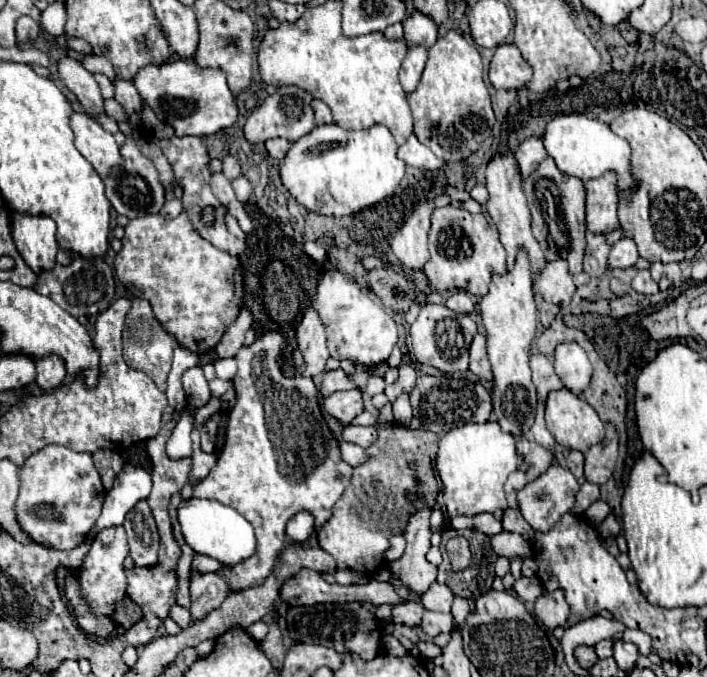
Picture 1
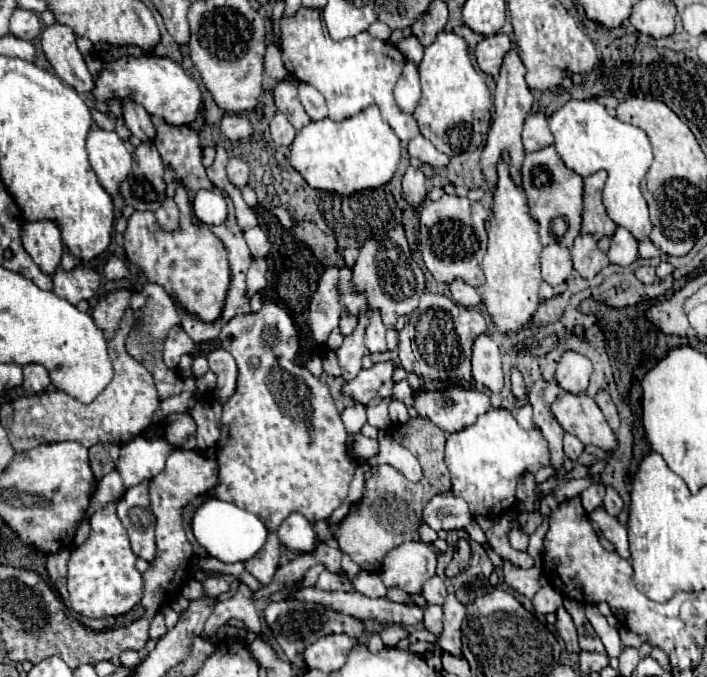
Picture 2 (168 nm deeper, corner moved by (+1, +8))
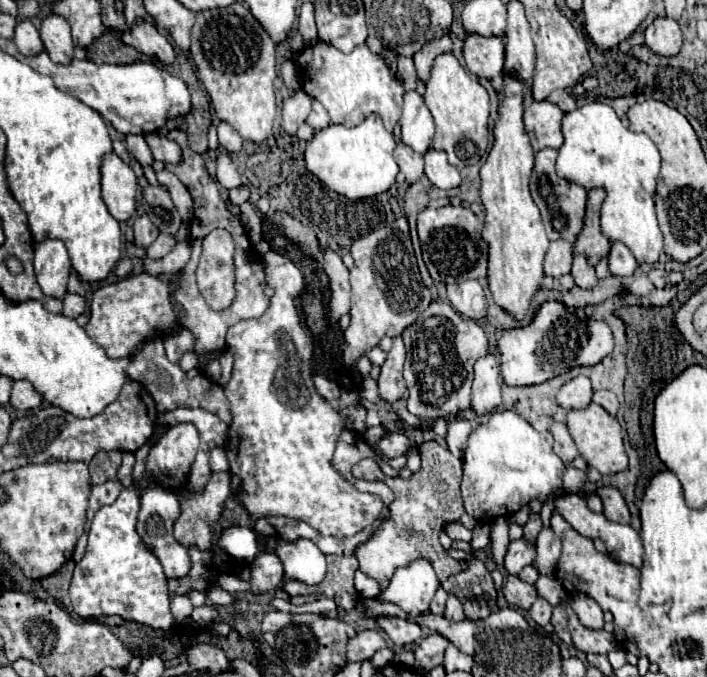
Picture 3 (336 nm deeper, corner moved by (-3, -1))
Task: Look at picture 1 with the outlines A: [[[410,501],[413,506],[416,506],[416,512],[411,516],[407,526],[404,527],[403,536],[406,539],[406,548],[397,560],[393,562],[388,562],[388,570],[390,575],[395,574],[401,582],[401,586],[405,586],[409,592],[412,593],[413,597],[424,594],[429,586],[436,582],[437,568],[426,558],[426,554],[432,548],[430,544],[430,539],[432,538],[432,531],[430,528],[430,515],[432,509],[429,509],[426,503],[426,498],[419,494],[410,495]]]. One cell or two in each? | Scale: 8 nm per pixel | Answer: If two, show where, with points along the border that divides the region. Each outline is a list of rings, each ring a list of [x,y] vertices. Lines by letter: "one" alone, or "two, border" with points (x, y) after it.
A: one

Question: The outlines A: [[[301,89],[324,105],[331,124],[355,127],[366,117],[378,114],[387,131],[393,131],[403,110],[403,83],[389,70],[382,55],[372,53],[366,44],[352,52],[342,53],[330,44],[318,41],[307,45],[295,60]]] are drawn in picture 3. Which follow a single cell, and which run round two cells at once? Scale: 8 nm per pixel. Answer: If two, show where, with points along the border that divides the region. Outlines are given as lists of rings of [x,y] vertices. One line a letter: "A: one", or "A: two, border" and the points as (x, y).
A: one

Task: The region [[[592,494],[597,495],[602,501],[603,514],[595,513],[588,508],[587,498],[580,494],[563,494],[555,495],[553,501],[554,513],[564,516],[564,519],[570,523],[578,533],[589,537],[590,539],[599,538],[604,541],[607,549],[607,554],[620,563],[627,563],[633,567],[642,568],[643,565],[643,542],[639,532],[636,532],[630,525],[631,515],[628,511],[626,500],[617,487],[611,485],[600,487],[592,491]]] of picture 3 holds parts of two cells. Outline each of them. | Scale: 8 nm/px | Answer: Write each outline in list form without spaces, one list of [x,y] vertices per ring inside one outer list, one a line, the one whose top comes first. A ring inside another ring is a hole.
[[[611,485],[600,487],[592,491],[602,501],[603,515],[613,523],[630,524],[631,515],[626,500],[617,487]]]
[[[563,494],[555,495],[553,501],[554,513],[564,516],[564,519],[570,523],[578,533],[589,537],[590,539],[599,538],[604,541],[607,554],[620,563],[627,563],[633,567],[642,568],[643,565],[643,542],[639,532],[631,527],[630,524],[613,523],[612,520],[606,519],[603,514],[595,513],[588,508],[587,498],[580,494]]]

